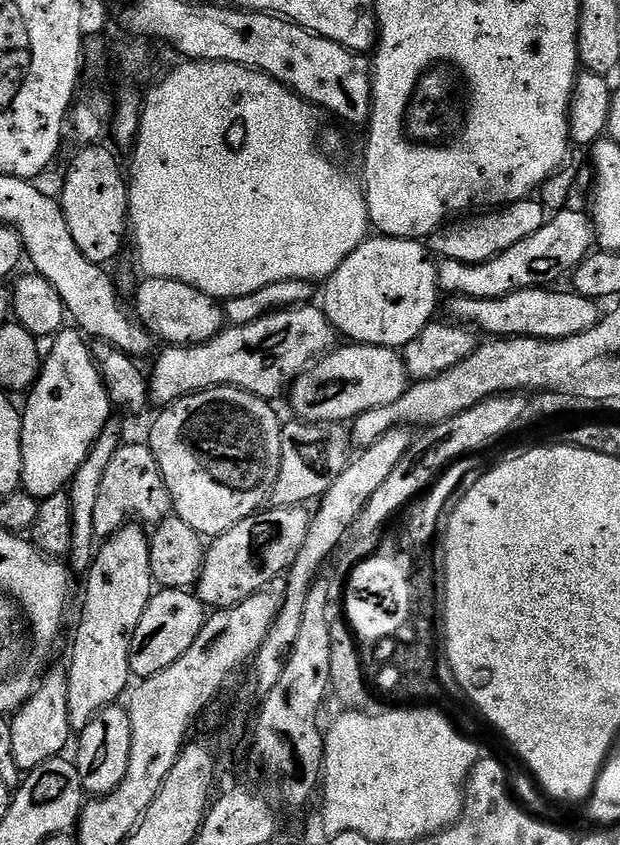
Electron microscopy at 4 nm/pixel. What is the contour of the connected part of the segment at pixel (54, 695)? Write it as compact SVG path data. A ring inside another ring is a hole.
M53 667L44 673L36 686L32 697L11 717L12 745L14 746L14 762L20 767L21 773L33 772L42 762L55 760L74 736L68 721L66 694L68 693L68 673L63 667Z

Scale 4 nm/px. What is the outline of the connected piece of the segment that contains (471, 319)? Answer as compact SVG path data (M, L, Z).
M548 286L527 288L497 300L475 300L456 296L448 304L449 317L475 326L481 333L492 332L496 338L535 338L538 340L565 340L572 335L591 330L602 317L601 305L597 301L579 296L575 290L551 292Z

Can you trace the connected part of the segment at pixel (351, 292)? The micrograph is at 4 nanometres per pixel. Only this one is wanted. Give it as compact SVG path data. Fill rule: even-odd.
M373 235L338 266L333 276L328 277L324 288L324 317L333 329L353 344L373 344L379 348L403 350L411 340L418 338L427 324L433 323L436 312L436 296L441 295L436 279L437 261L433 253L419 240L399 240L393 236Z

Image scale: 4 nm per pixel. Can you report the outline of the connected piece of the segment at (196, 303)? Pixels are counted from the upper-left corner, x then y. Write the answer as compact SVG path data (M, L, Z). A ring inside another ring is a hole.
M150 276L141 281L136 288L134 316L140 327L157 341L165 340L163 343L168 346L201 344L224 331L224 309L213 296L177 280Z

